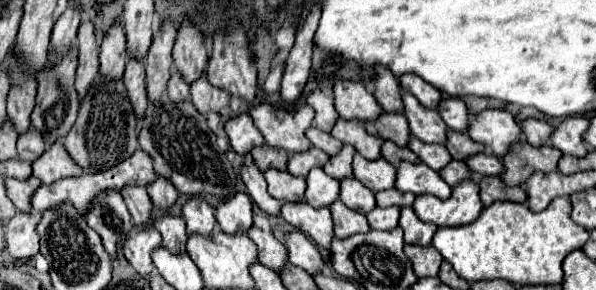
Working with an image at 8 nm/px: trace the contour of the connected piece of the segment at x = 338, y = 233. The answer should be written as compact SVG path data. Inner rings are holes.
M340 200L334 202L334 206L330 206L330 212L332 212L332 220L334 220L334 236L336 238L348 238L350 234L370 230L366 216L346 208Z

